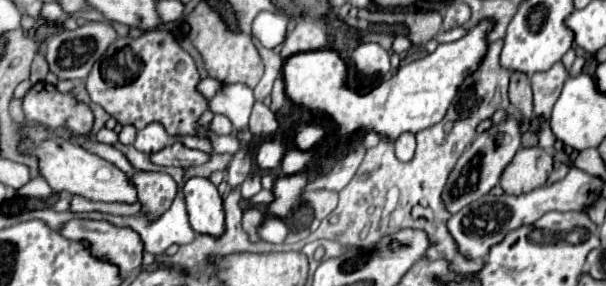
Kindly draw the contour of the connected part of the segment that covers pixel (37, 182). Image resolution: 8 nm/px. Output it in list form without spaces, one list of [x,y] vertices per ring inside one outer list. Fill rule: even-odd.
[[[38,175],[17,190],[16,194],[26,197],[31,196],[36,198],[38,196],[38,198],[48,198],[52,194],[52,189],[46,183],[45,179],[41,175]]]

